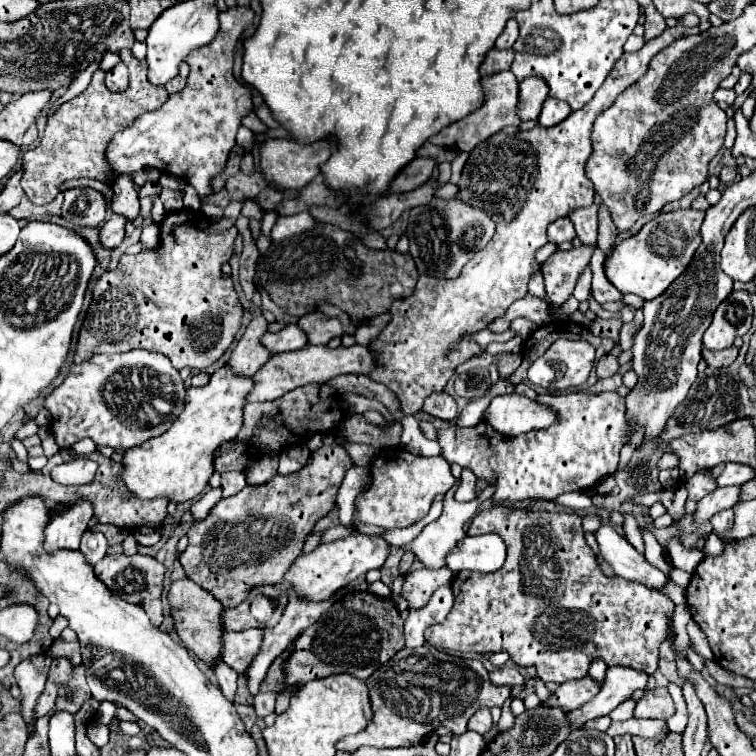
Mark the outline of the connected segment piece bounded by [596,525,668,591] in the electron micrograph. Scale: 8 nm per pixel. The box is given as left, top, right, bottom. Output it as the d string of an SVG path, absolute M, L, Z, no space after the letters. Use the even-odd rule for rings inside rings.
M602 525L596 533L596 541L600 545L600 559L608 561L620 577L638 581L654 591L662 591L668 583L668 577L660 569L652 567L624 535L614 531L614 527Z

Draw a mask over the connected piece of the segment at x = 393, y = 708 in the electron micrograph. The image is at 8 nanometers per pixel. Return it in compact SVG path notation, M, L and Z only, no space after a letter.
M430 645L398 651L388 663L366 679L366 687L374 717L364 731L340 739L336 749L352 753L362 745L376 749L410 747L420 743L438 727L462 733L466 731L468 719L480 707L502 707L502 703L510 697L510 687L494 685L480 661L452 657Z

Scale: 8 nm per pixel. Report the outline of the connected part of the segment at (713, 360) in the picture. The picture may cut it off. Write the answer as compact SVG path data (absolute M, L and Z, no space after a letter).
M730 347L726 351L702 351L702 357L706 359L706 363L710 367L716 367L716 369L730 367L734 363L734 359L738 357L738 349Z

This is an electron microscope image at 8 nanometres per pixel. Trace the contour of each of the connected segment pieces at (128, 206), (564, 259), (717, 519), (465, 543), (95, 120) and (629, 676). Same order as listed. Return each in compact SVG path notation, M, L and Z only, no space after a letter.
M126 175L126 179L118 179L118 183L114 183L114 197L110 207L116 215L122 215L126 223L132 223L138 217L140 203L136 187L132 183L132 175Z
M586 245L568 251L558 249L542 263L542 273L546 273L546 295L552 307L560 307L572 295L576 279L590 261L592 252Z
M726 509L726 511L718 511L712 519L710 519L714 531L726 531L732 527L734 523L734 511L732 509Z
M494 533L478 535L478 537L464 537L458 545L446 555L446 567L452 573L458 571L480 571L492 573L504 565L506 559L506 545Z
M130 49L118 51L120 59L130 69L130 85L122 93L112 93L104 85L104 71L94 71L88 89L76 99L64 103L54 117L48 119L44 137L40 143L22 155L22 189L34 205L46 205L58 195L58 185L68 179L88 177L88 179L106 179L106 159L102 159L102 151L106 151L106 143L110 135L130 127L134 119L146 111L154 111L162 107L168 99L164 87L154 87L146 79L146 63L132 59Z
M610 667L606 671L602 689L598 695L588 701L586 705L574 709L568 713L570 727L582 727L586 721L608 715L612 709L616 709L622 701L632 697L636 689L644 689L648 681L648 675L642 671L630 671L628 667Z

